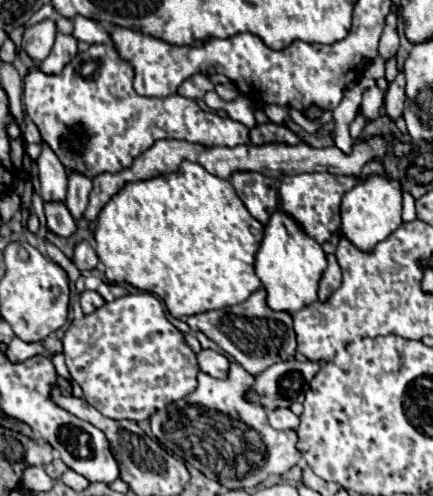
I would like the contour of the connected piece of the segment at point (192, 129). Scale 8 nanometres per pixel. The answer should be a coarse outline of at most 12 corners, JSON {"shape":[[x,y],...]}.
{"shape":[[110,42],[24,78],[68,170],[120,172],[160,138],[250,142],[180,94],[138,96]]}

